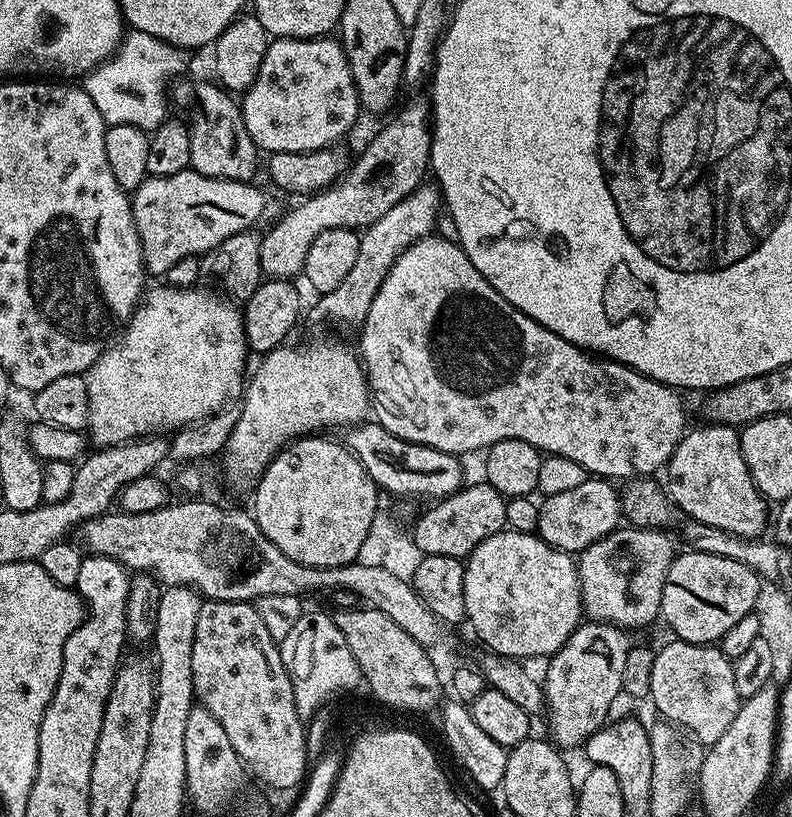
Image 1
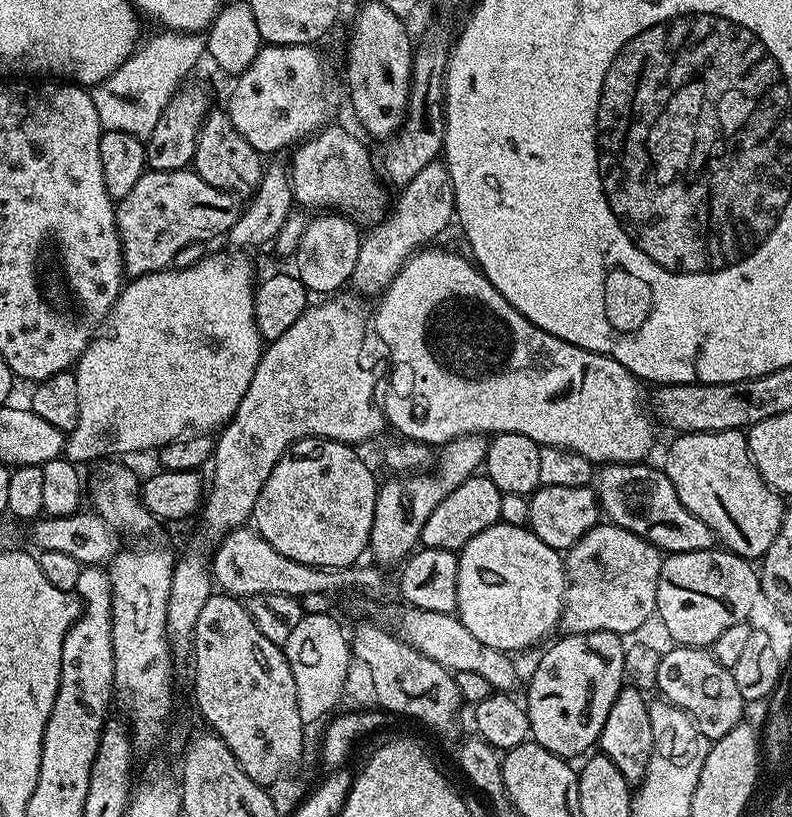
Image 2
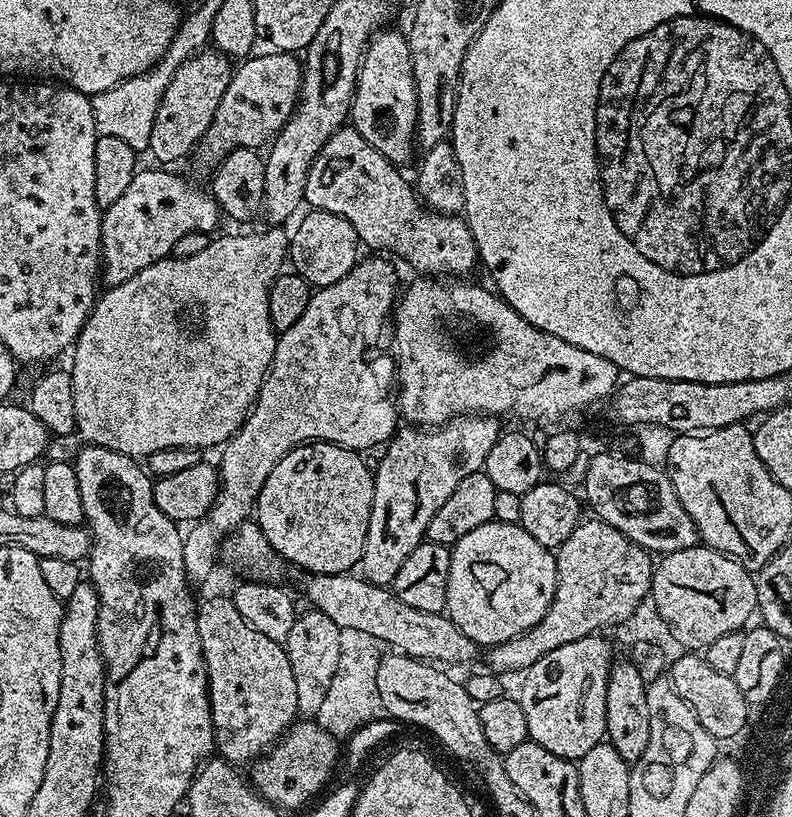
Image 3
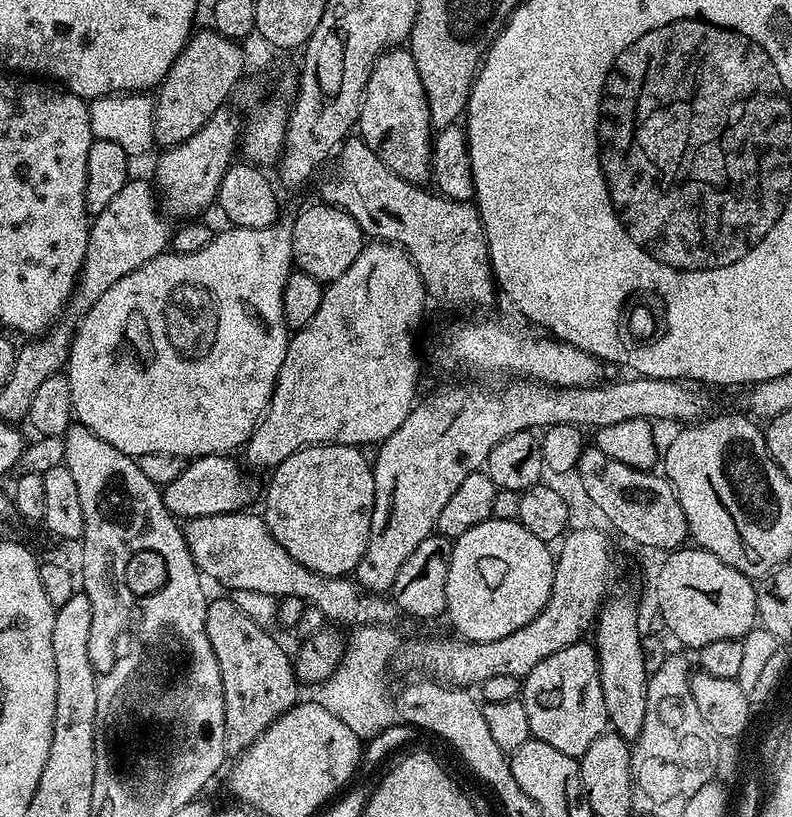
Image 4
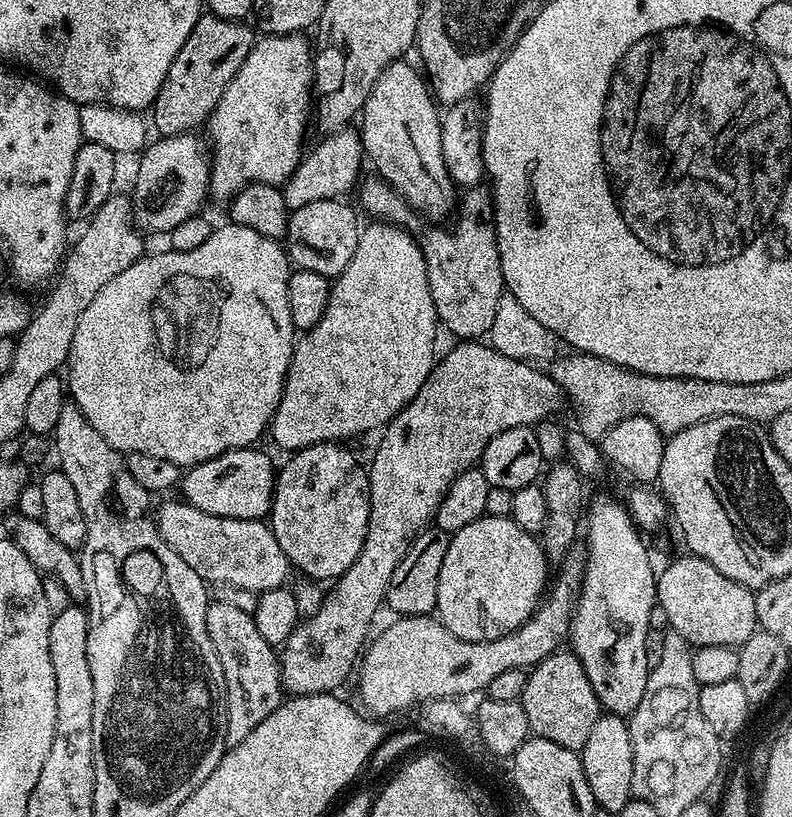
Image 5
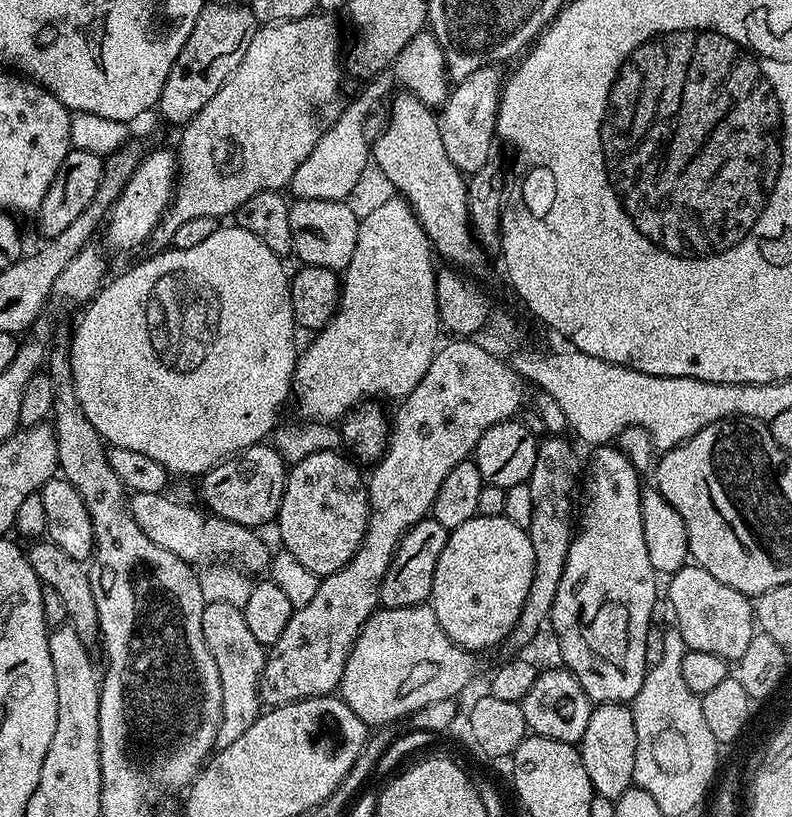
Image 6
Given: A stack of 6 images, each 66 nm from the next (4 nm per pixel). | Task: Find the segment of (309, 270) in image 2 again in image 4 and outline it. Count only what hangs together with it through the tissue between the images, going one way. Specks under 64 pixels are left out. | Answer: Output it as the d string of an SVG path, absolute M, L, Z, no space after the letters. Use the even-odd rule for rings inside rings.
M323 202L315 203L302 209L296 220L291 221L292 258L299 271L310 274L318 281L331 282L350 270L354 258L358 258L364 249L366 234L358 222L341 208Z

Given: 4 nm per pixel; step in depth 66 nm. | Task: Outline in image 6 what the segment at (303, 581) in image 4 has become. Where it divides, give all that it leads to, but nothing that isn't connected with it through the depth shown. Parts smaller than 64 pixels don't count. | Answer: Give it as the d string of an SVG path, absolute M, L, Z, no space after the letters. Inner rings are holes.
M164 492L131 493L130 507L134 522L138 522L146 538L162 546L162 550L170 550L178 554L178 558L182 558L187 564L204 566L209 562L235 562L249 574L260 572L263 568L265 571L269 567L270 551L268 552L267 546L264 545L259 531L246 526L238 526L234 522L223 520L221 516L205 515L199 507L196 509L188 504L179 504L178 501L171 500Z

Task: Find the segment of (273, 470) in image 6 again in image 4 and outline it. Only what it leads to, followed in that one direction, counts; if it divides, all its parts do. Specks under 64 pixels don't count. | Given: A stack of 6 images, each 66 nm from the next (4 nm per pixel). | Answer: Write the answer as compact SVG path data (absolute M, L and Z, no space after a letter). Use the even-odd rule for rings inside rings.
M228 454L198 456L185 463L182 474L174 482L163 485L164 505L172 515L190 521L195 516L217 516L227 512L242 512L256 496L256 488L250 477L244 473L245 465Z

